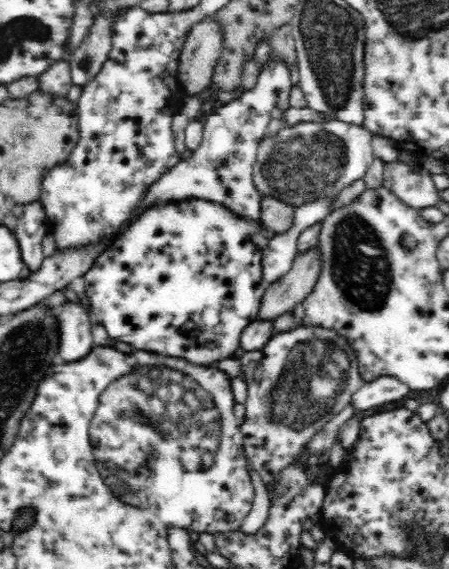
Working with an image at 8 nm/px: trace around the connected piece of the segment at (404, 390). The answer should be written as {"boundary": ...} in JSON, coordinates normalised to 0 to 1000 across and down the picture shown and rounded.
{"boundary":[[[844,663],[831,671],[815,671],[782,699],[786,722],[808,724],[871,707],[889,707],[911,696],[906,675],[880,663]]]}

